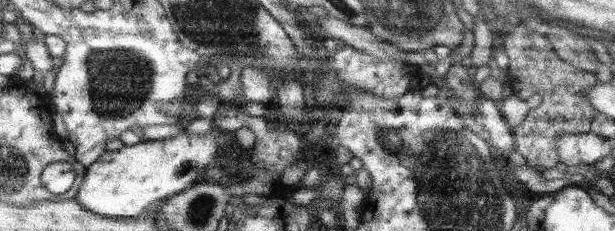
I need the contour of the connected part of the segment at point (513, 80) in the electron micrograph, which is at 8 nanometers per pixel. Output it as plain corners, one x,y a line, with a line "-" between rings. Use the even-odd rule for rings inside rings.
520,23
515,29
503,34
499,46
509,59
508,82
515,95
527,100
535,92
541,93
541,103
528,111
525,120
512,128
514,151
525,157
527,165
542,175
545,169
555,167
559,161
556,141
565,134
591,132
594,109
586,98
586,91
597,78
594,73
572,67
562,61
552,49
545,35
530,31
-
529,83
529,85
527,85

